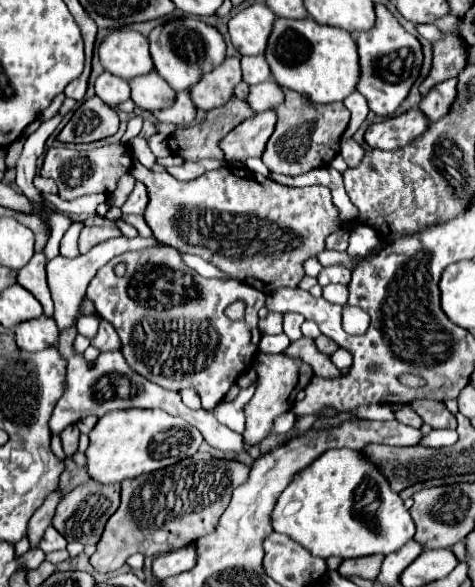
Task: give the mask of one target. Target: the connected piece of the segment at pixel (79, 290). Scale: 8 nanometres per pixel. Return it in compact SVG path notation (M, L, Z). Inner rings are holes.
M117 237L117 239L109 239L105 243L99 243L97 247L93 247L89 253L85 253L83 257L75 257L75 259L67 259L63 255L57 255L53 257L49 263L47 263L47 281L49 281L49 289L51 289L51 295L53 295L53 301L55 301L55 313L53 313L53 319L59 327L59 331L65 331L69 327L75 327L77 323L77 311L79 311L79 305L85 297L85 291L87 291L87 285L91 283L91 279L95 277L95 273L107 263L111 261L113 257L125 253L125 251L133 251L133 249L145 249L145 247L151 247L151 245L159 245L157 239L149 237L149 239L143 239L143 237L135 237L135 239L127 239L127 237Z

